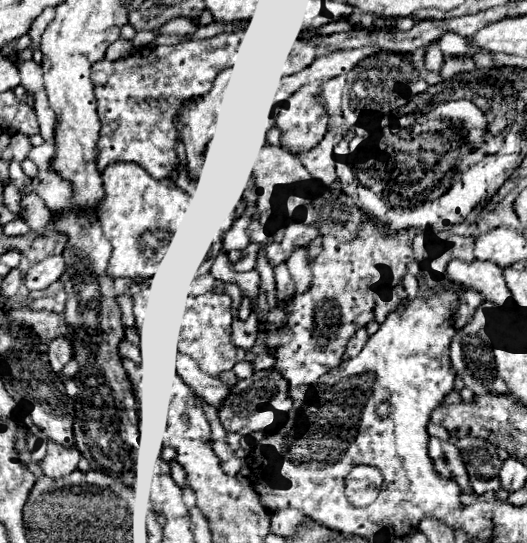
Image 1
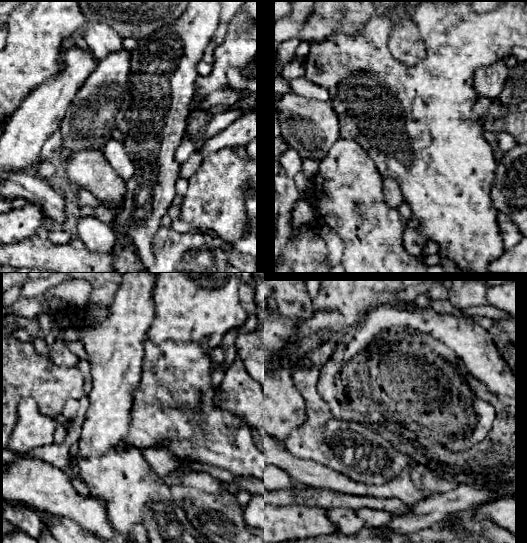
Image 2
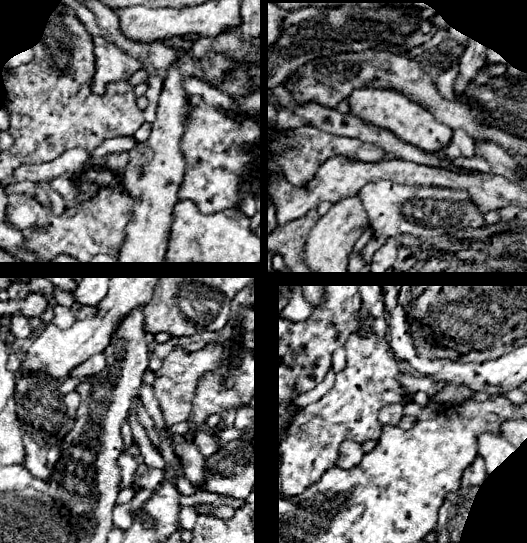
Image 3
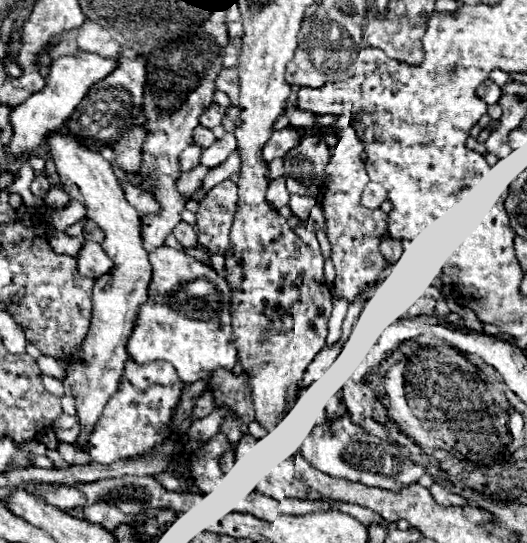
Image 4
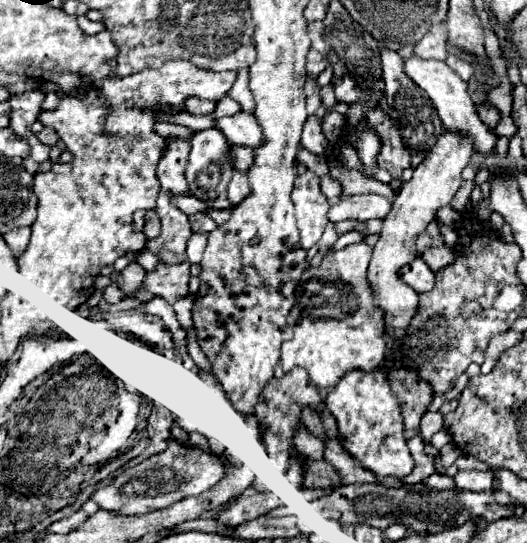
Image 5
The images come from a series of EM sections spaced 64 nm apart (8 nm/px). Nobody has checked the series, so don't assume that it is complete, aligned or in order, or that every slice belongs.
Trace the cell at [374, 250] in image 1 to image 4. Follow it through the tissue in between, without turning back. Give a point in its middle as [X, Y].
[355, 233]

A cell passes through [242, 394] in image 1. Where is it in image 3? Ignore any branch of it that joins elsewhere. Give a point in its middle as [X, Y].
[232, 472]

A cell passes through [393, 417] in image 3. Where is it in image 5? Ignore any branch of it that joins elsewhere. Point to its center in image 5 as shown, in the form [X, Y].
[130, 280]

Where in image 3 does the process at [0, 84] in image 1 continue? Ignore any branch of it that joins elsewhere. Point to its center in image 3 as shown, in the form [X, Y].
[112, 65]

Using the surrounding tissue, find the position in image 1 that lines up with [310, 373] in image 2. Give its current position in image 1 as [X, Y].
[326, 166]

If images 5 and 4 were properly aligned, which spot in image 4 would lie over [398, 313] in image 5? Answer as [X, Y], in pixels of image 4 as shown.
[113, 304]

